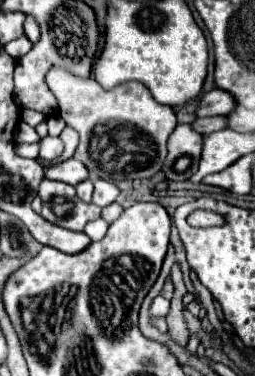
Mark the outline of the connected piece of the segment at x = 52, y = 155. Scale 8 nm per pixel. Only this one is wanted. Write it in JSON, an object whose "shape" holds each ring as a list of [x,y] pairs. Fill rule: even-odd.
{"shape":[[[44,137],[44,139],[40,139],[40,159],[48,159],[48,161],[52,161],[52,159],[56,159],[56,157],[60,157],[62,155],[62,149],[64,149],[64,143],[60,141],[60,137]]]}

